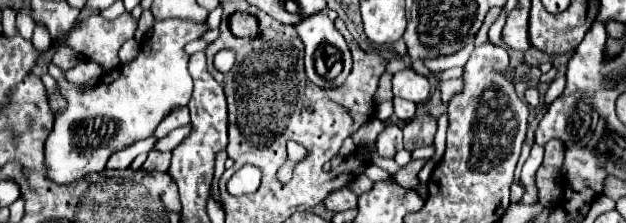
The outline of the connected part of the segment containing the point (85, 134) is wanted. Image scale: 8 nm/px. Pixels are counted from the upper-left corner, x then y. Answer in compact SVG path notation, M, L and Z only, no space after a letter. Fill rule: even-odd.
M177 18L155 22L153 36L143 42L139 56L131 64L121 64L117 70L105 74L91 90L83 92L63 78L63 70L51 64L49 74L59 82L69 106L57 114L53 132L45 142L47 178L63 186L87 174L103 172L113 152L127 148L139 138L149 138L173 106L187 104L193 80L187 70L189 56L183 52L183 46L199 38L205 30L203 24Z

